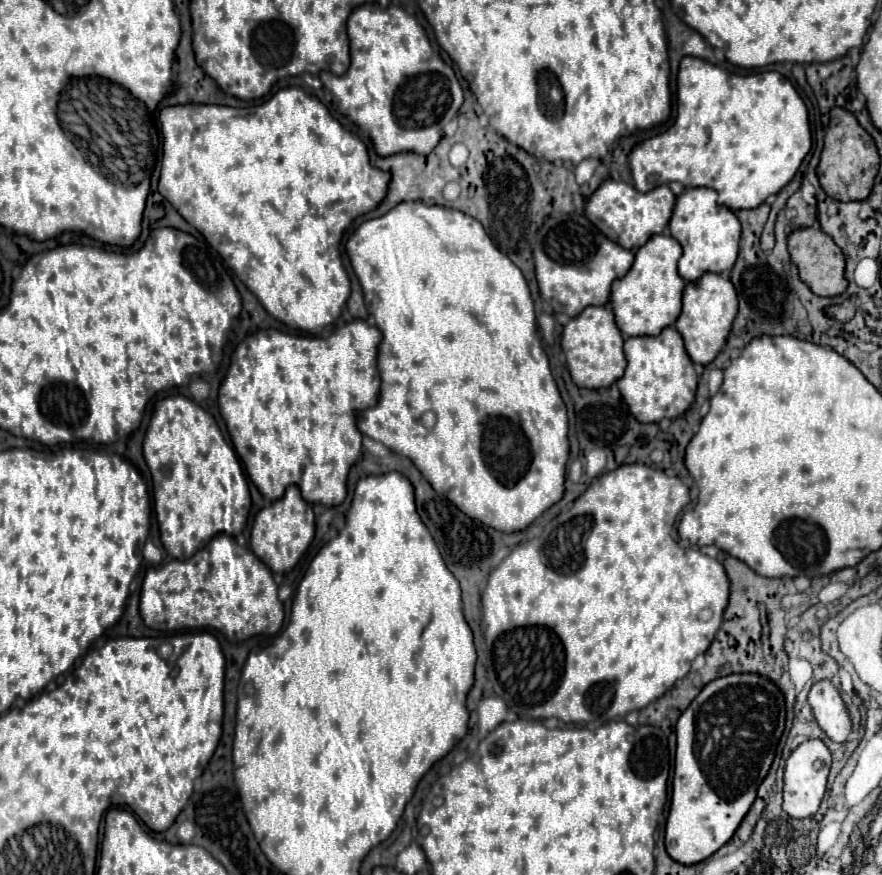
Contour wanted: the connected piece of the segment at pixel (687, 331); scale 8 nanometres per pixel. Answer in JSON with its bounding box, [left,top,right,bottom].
[674,272,736,366]

